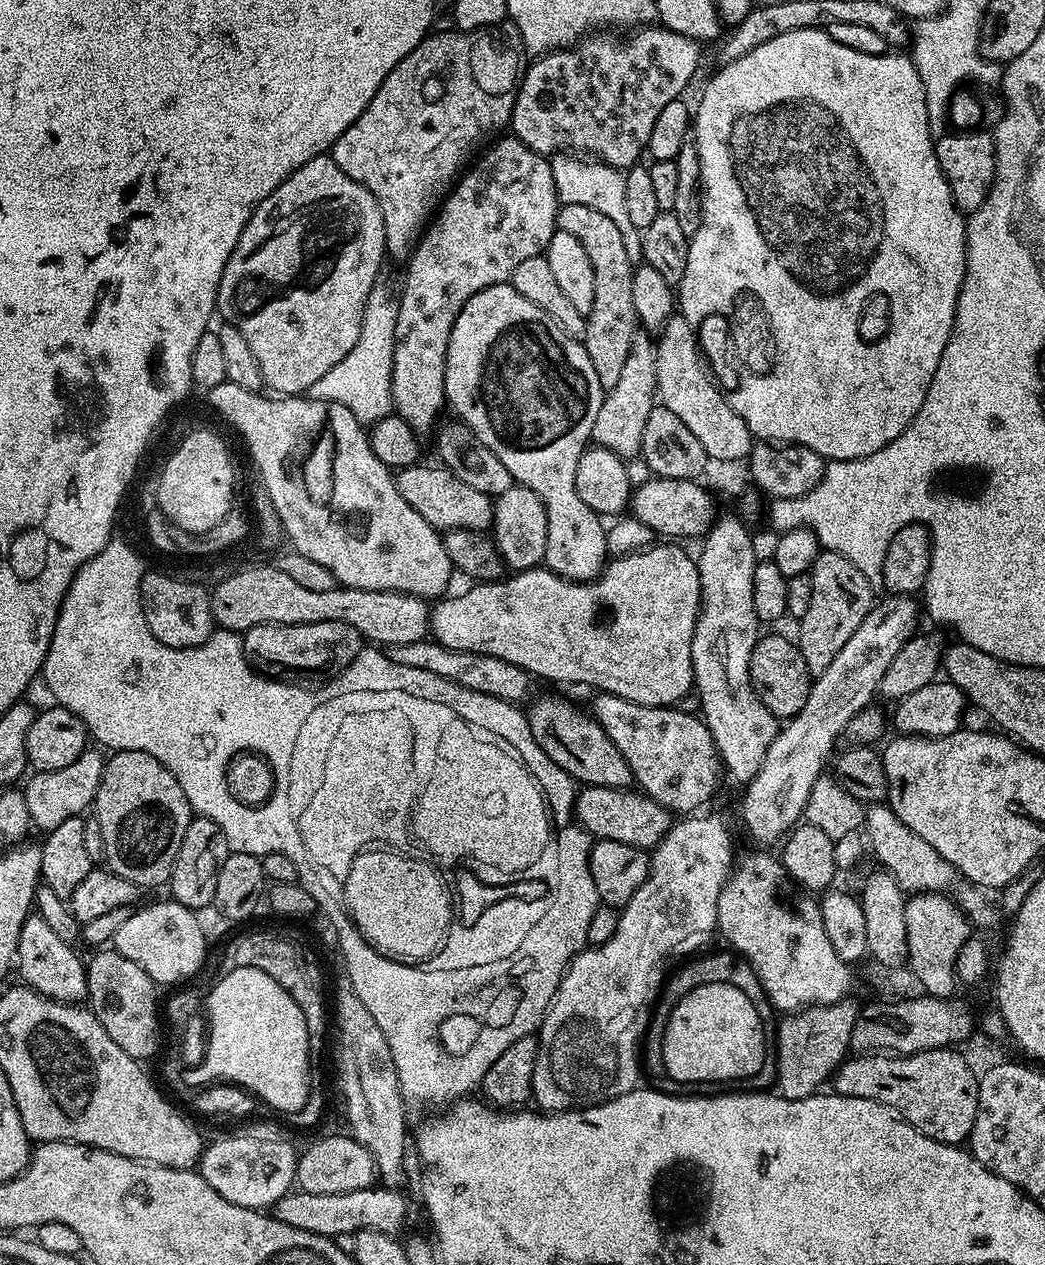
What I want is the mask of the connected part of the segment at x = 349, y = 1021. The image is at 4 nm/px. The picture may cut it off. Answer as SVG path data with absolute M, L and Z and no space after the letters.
M344 982L336 992L334 1028L340 1031L340 1057L336 1068L340 1071L340 1088L348 1103L348 1124L352 1139L364 1147L376 1164L376 1175L392 1186L404 1172L404 1100L400 1097L402 1081L396 1072L394 1058L378 1022L370 1010L362 1006L362 998L352 985Z

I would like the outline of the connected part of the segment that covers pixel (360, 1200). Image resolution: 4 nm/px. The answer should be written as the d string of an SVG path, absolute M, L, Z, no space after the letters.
M379 1187L363 1188L346 1194L310 1194L289 1190L286 1195L275 1200L270 1212L278 1222L286 1222L286 1226L294 1226L298 1230L306 1230L329 1238L341 1238L340 1236L346 1235L347 1232L354 1234L363 1228L397 1233L396 1230L404 1216L404 1202L392 1192L394 1190Z

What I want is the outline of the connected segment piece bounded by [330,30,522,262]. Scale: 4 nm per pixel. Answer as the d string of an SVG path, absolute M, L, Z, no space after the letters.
M459 30L451 31L440 32L437 36L435 34L425 36L423 42L409 56L402 58L402 62L398 62L398 66L394 66L394 70L390 70L386 82L382 82L382 86L378 86L378 94L374 94L374 98L370 98L370 106L366 106L366 110L362 110L359 118L336 139L336 143L330 149L330 159L354 182L358 182L366 190L372 192L378 202L384 219L384 250L389 261L407 261L408 257L412 255L412 249L416 247L416 241L420 239L429 223L430 217L439 209L444 197L448 195L458 173L469 163L468 155L475 150L476 144L482 143L491 132L496 132L499 128L507 129L512 118L518 85L522 79L521 49L519 47L516 47L517 49L499 48L488 37L489 33L484 30L473 33Z

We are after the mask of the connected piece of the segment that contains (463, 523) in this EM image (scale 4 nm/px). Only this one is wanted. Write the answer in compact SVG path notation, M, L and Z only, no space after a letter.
M409 465L401 471L400 476L406 480L416 480L412 488L407 489L405 496L433 528L440 532L461 530L479 532L478 530L484 530L487 527L489 529L493 525L495 507L491 497L468 486L442 466L430 468L420 465Z

